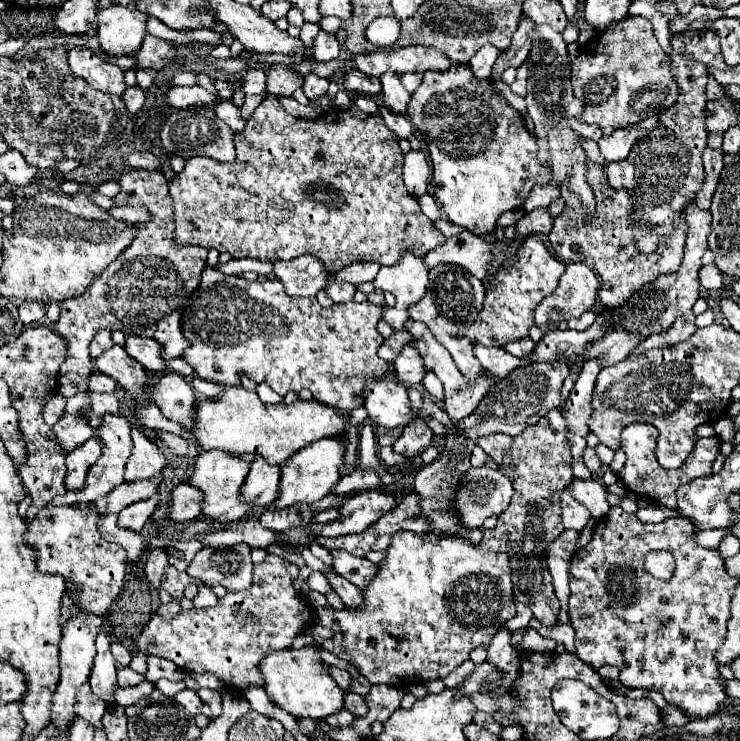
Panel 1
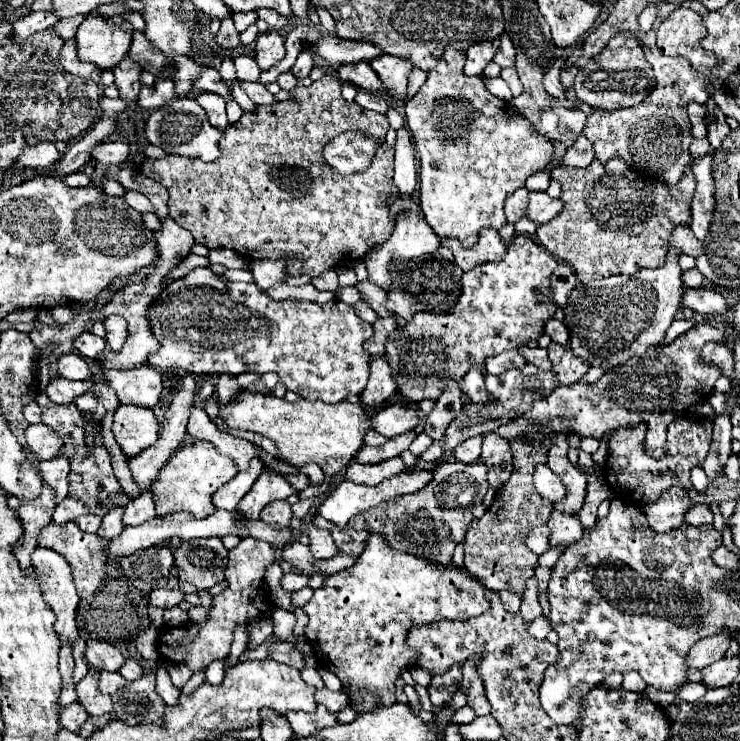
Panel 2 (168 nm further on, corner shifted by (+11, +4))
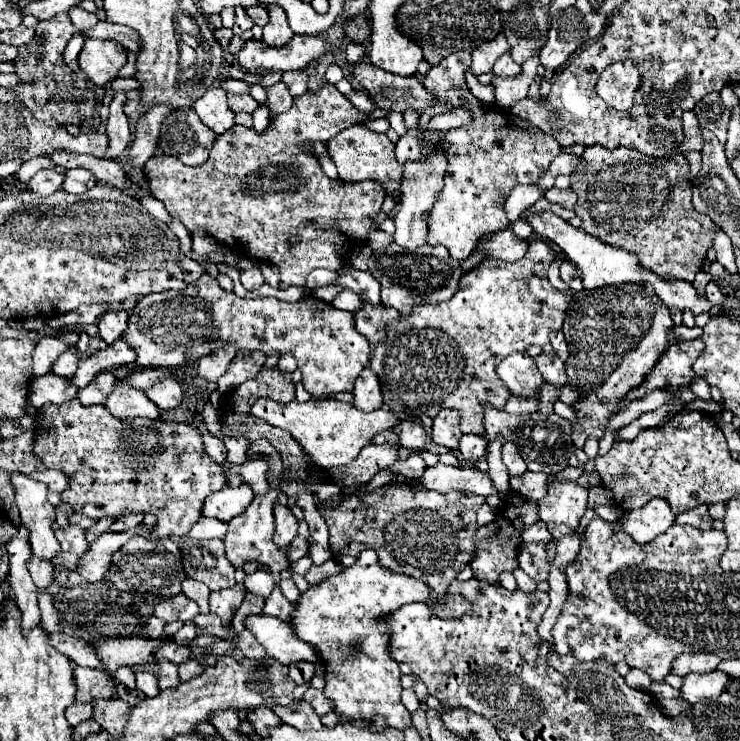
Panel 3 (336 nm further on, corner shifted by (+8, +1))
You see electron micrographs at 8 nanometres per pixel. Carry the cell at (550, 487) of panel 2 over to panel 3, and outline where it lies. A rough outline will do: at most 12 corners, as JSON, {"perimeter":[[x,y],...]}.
{"perimeter":[[526,471],[510,487],[540,501],[548,491],[548,475]]}

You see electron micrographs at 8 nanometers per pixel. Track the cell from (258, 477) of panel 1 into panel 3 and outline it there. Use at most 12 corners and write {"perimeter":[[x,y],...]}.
{"perimeter":[[246,483],[208,495],[202,515],[228,523],[252,503]]}

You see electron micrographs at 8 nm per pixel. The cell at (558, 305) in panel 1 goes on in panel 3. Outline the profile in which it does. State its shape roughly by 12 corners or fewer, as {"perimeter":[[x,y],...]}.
{"perimeter":[[562,261],[560,279],[572,289],[582,289],[578,269],[570,261]]}

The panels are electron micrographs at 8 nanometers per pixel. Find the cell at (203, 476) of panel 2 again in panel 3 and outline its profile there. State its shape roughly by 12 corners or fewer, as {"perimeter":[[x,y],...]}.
{"perimeter":[[36,411],[76,513],[182,537],[228,479],[194,425]]}

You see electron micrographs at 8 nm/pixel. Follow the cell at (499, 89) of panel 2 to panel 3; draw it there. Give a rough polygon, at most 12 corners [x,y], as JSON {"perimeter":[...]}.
{"perimeter":[[466,71],[470,93],[482,103],[494,103],[492,83],[482,83]]}

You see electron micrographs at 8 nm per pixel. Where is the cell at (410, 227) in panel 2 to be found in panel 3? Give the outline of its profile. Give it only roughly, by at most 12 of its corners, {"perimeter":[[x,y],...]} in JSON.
{"perimeter":[[446,159],[406,163],[394,243],[428,245],[426,211],[442,191]]}

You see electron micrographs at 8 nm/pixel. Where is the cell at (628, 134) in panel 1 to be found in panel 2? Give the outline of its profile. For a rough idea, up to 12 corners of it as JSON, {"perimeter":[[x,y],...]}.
{"perimeter":[[579,136],[565,156],[547,164],[547,172],[557,166],[589,166],[593,144]]}

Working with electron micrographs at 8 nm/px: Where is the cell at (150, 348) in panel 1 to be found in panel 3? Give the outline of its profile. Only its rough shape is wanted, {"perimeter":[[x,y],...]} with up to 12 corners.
{"perimeter":[[108,311],[98,321],[100,337],[112,345],[128,327],[128,313]]}

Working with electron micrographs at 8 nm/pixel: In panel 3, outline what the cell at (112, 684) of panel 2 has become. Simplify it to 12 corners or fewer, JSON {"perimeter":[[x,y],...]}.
{"perimeter":[[77,666],[77,701],[114,697],[106,671]]}

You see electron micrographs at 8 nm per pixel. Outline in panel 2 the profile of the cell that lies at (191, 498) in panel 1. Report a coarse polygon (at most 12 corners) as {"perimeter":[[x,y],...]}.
{"perimeter":[[151,492],[129,500],[123,524],[137,526],[155,518]]}

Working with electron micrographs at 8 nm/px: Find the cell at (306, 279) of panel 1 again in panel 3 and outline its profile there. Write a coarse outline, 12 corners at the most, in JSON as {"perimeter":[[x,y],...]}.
{"perimeter":[[260,265],[240,275],[240,281],[248,291],[264,285]]}

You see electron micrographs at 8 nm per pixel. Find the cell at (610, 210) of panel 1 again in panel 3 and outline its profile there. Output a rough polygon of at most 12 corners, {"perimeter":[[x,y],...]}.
{"perimeter":[[592,145],[570,175],[582,231],[690,281],[714,223],[686,157]]}

